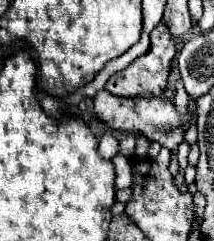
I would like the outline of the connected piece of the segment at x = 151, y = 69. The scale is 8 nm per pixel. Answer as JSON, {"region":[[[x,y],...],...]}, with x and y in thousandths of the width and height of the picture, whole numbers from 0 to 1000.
{"region":[[[766,95],[729,104],[701,137],[701,203],[664,237],[626,245],[579,295],[523,311],[495,344],[495,378],[551,402],[673,402],[673,411],[757,394],[785,353],[785,311],[794,311],[794,270],[804,270],[813,228],[822,228],[822,178],[804,170],[785,112]]]}

